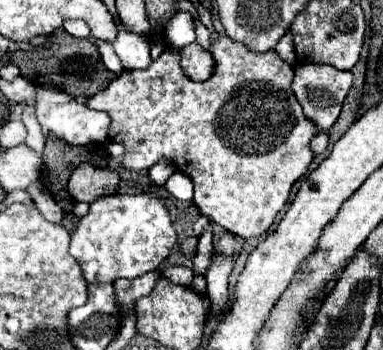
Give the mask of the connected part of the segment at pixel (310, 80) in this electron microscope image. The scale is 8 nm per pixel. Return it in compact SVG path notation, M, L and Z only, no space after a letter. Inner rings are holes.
M307 63L307 65L299 65L295 69L295 79L293 79L293 93L297 97L297 101L303 105L305 115L319 127L319 129L329 129L339 113L341 113L341 105L345 95L351 89L351 81L353 75L349 71L339 71L333 69L331 65L315 65L315 63Z

